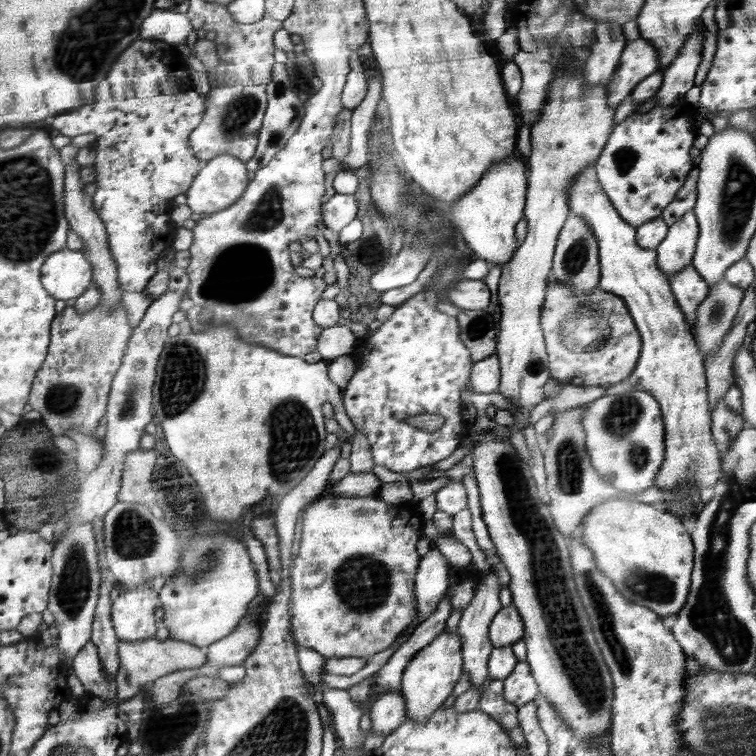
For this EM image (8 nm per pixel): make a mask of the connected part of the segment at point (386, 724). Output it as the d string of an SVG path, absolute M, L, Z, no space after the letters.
M391 690L382 693L372 705L370 718L372 727L369 734L387 737L396 730L407 718L401 691Z

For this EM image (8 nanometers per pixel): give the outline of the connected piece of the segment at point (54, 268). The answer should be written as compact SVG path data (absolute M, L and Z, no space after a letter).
M66 247L50 256L43 269L43 283L59 300L81 298L95 282L93 262L84 250Z

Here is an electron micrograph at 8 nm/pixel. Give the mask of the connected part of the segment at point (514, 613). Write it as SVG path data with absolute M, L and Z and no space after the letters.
M514 605L502 607L489 626L489 639L493 648L511 646L525 636L525 623Z

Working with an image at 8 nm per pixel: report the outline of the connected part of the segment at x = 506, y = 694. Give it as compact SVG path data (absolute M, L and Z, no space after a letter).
M525 660L518 661L514 670L503 681L502 696L506 702L520 708L540 696L530 665Z

